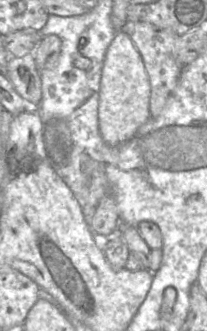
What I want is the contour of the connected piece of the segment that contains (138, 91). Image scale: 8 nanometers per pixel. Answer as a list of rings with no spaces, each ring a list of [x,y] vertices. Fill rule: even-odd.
[[[116,32],[105,56],[99,88],[98,120],[103,140],[110,146],[130,140],[150,118],[149,100],[150,82],[141,54],[128,34]]]

